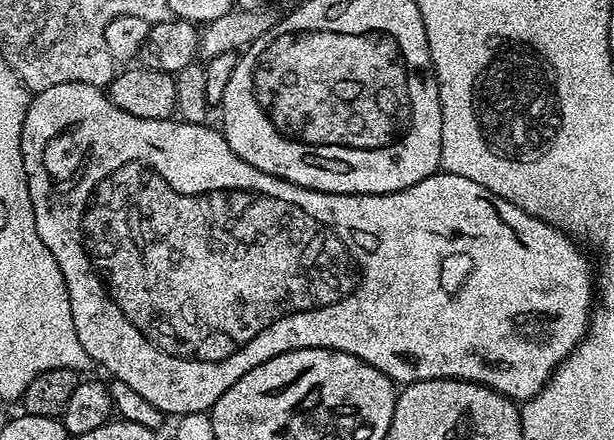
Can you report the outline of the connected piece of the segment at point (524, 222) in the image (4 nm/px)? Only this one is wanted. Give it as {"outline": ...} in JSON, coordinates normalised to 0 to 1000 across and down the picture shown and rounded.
{"outline":[[[130,186],[93,191],[86,200],[62,207],[52,220],[50,234],[44,239],[41,282],[34,291],[34,345],[41,364],[41,400],[47,418],[47,445],[54,455],[54,491],[57,493],[60,536],[67,536],[67,555],[73,555],[73,564],[80,564],[80,573],[86,573],[86,591],[93,591],[93,609],[99,609],[99,627],[106,627],[112,691],[119,700],[119,745],[125,745],[125,773],[132,773],[132,791],[138,791],[138,800],[148,811],[150,825],[156,834],[169,832],[182,850],[179,855],[182,861],[210,873],[210,882],[221,886],[228,900],[236,900],[236,909],[243,909],[243,918],[254,923],[269,945],[329,941],[342,934],[350,911],[381,868],[393,864],[393,855],[399,855],[399,845],[419,836],[419,827],[425,827],[445,809],[490,791],[554,795],[564,805],[573,805],[594,818],[627,855],[634,855],[645,873],[712,864],[713,859],[749,859],[759,868],[782,868],[785,877],[793,877],[800,886],[819,895],[824,905],[850,918],[881,891],[881,882],[896,864],[904,839],[917,825],[919,814],[927,811],[936,798],[936,789],[956,759],[956,734],[963,730],[966,702],[966,623],[963,632],[963,605],[956,598],[954,582],[941,568],[945,561],[940,557],[938,543],[917,530],[906,514],[883,505],[879,495],[862,491],[862,482],[842,473],[842,464],[829,464],[829,455],[808,441],[798,441],[790,427],[783,427],[783,418],[770,418],[770,409],[757,409],[757,400],[710,391],[700,395],[692,409],[638,441],[531,441],[529,436],[516,436],[503,427],[490,427],[484,418],[466,414],[443,395],[425,391],[419,382],[412,382],[412,373],[399,373],[399,364],[393,364],[393,355],[386,355],[386,345],[379,345],[379,336],[373,336],[362,302],[352,289],[349,295],[344,282],[322,286],[279,268],[236,273],[223,264],[210,264],[207,255],[197,255],[197,245],[191,245],[191,236],[184,236],[184,227],[163,198]]]}

